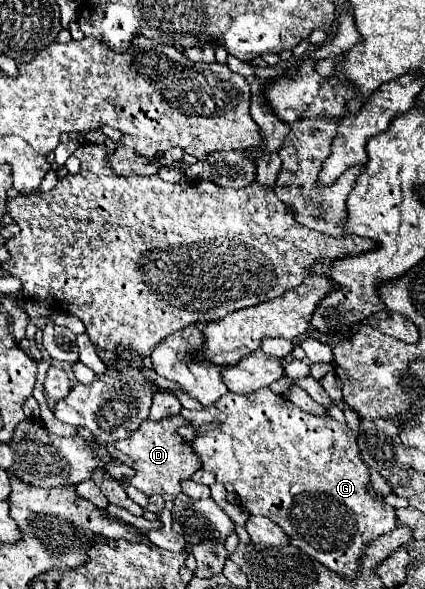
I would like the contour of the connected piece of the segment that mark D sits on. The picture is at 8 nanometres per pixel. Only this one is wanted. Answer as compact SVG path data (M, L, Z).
M171 416L163 420L147 420L143 422L129 438L123 442L115 442L115 448L125 452L133 460L133 476L125 478L127 484L133 484L137 490L141 490L145 496L173 494L177 496L181 492L181 480L191 478L195 470L201 468L201 462L191 446L185 444L185 440L175 432L179 426L185 426L187 420L181 416Z

